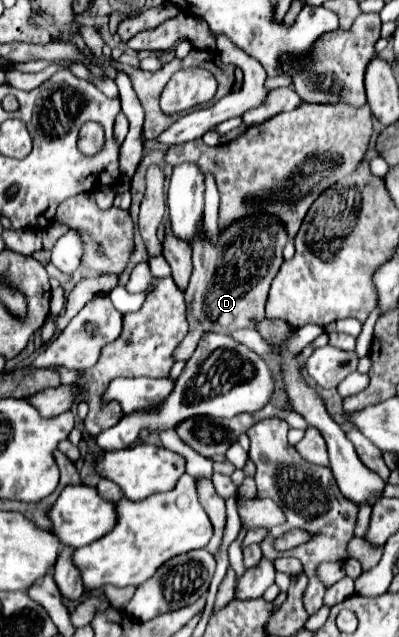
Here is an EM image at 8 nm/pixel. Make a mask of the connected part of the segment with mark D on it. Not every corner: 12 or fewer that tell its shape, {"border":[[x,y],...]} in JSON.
{"border":[[282,220],[196,228],[188,362],[206,332],[256,328],[288,242]]}

